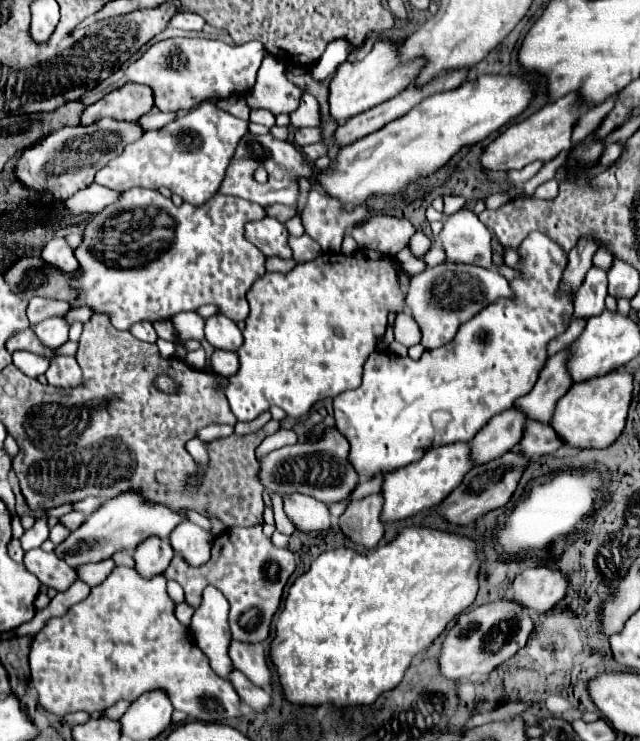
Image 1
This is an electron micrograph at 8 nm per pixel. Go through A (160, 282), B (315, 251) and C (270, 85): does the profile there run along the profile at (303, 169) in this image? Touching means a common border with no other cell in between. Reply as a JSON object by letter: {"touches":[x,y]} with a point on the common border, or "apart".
{"A":{"touches":[242,198]},"B":"apart","C":"apart"}

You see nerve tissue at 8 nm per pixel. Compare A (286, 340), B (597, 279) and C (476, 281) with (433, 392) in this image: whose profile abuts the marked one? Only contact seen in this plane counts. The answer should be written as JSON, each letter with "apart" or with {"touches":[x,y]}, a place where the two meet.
{"A":{"touches":[361,377]},"B":{"touches":[572,305]},"C":{"touches":[474,315]}}

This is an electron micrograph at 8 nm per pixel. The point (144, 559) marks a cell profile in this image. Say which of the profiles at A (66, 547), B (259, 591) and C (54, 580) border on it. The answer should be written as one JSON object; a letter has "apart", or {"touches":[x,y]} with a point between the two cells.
{"A":{"touches":[147,539]},"B":{"touches":[169,564]},"C":"apart"}

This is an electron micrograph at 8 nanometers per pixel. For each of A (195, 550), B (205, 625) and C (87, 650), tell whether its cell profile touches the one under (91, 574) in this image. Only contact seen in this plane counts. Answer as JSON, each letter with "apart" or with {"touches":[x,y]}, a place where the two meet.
{"A":"apart","B":"apart","C":{"touches":[105,578]}}

